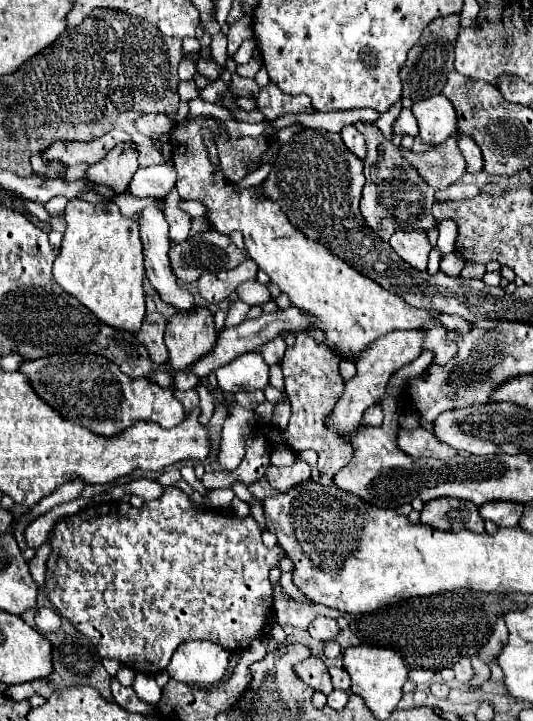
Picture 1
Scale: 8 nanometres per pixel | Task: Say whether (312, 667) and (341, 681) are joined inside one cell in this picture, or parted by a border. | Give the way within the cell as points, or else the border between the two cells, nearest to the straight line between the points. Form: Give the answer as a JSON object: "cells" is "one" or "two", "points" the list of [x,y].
{"cells":"two","points":[[328,667],[329,672],[332,676],[331,680],[334,689]]}

